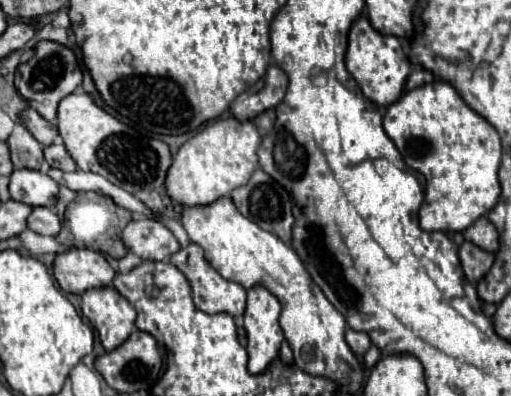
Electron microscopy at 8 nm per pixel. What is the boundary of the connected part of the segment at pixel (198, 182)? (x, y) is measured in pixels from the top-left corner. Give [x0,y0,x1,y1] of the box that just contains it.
[165,117,261,207]

